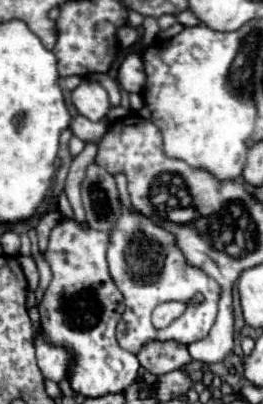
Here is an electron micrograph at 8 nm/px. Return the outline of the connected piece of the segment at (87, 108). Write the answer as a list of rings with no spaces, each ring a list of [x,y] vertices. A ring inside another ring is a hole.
[[[85,78],[73,92],[71,92],[71,100],[75,104],[75,108],[79,110],[79,114],[83,114],[89,120],[101,120],[103,116],[107,116],[109,112],[109,96],[107,90],[95,82]]]

